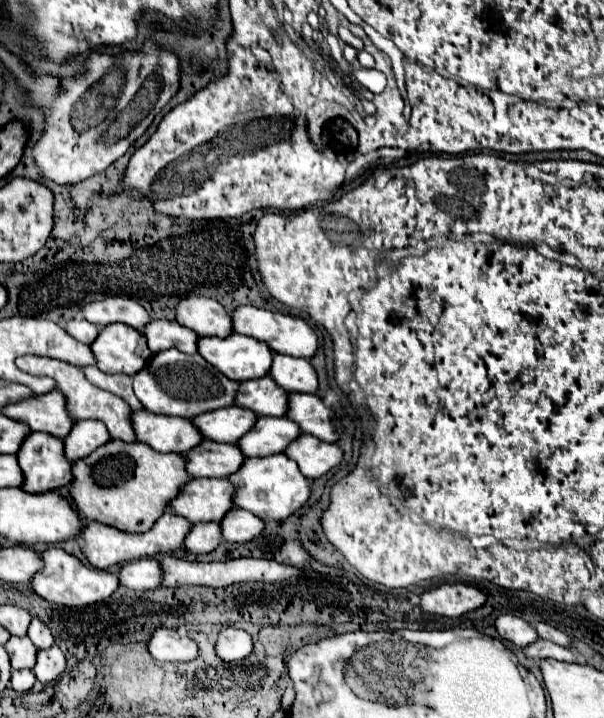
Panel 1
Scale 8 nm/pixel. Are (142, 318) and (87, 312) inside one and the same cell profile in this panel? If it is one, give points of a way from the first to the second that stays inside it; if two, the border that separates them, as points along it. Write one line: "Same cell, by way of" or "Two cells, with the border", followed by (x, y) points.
Same cell, by way of (115, 315)

